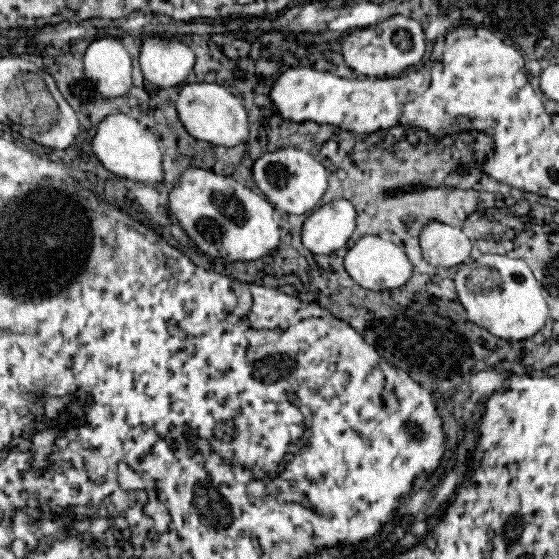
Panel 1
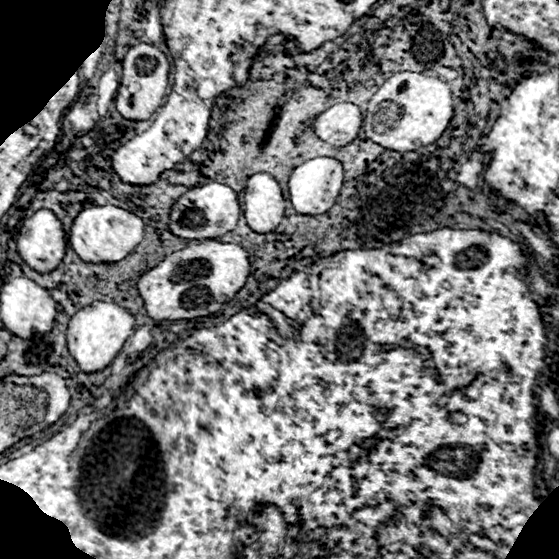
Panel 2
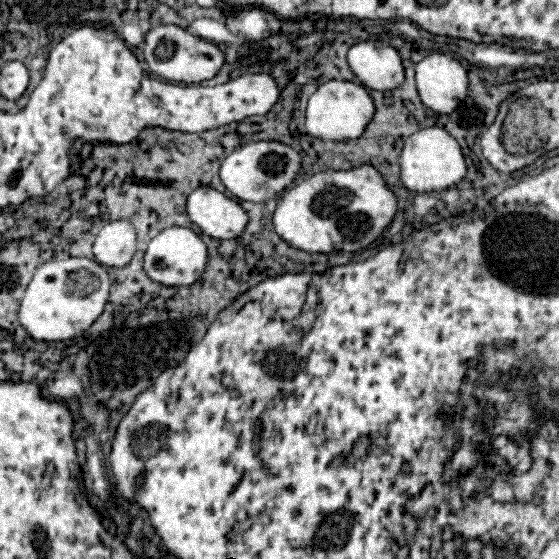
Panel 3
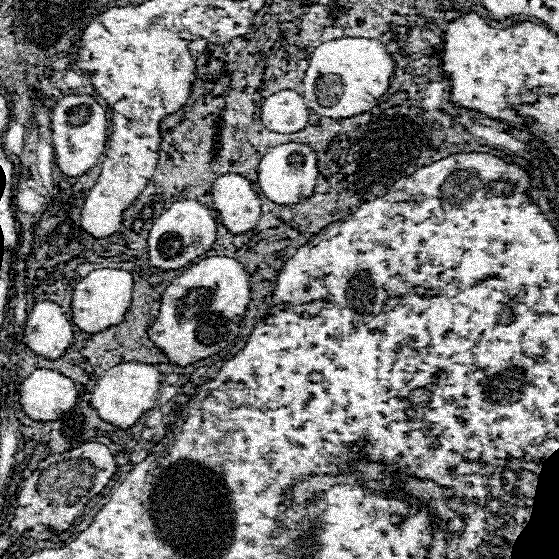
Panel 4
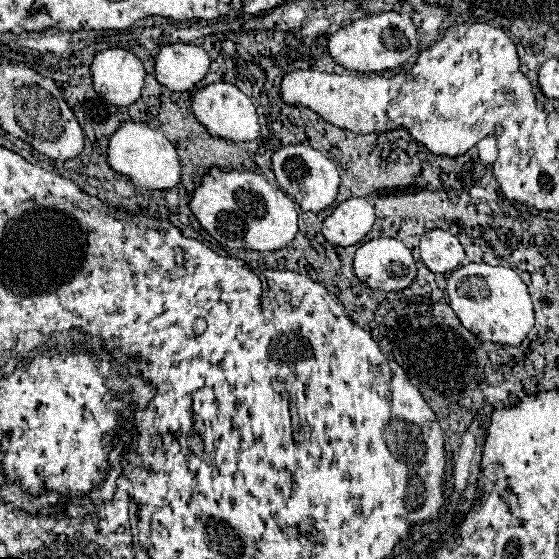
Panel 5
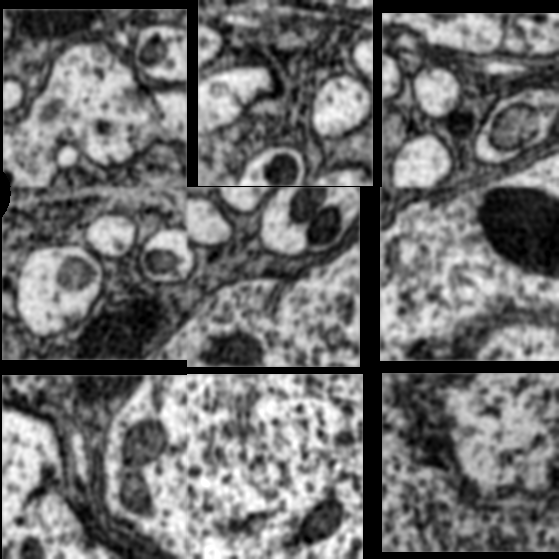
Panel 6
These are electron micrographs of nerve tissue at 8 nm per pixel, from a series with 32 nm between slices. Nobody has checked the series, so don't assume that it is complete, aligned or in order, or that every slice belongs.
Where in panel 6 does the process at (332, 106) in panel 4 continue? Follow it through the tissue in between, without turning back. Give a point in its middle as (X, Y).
(57, 286)

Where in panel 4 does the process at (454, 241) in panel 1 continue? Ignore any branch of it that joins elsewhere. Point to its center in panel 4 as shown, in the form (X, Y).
(285, 111)

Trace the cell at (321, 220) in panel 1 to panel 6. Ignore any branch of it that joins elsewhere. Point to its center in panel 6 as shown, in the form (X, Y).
(204, 224)

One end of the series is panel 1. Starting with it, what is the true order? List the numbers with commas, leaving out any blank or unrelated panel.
1, 2, 3, 4, 5, 6

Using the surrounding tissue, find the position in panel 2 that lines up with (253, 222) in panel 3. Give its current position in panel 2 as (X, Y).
(254, 233)

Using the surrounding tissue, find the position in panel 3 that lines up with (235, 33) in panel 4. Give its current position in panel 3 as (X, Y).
(52, 182)

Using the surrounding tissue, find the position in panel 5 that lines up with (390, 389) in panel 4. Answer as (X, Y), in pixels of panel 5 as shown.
(198, 406)

